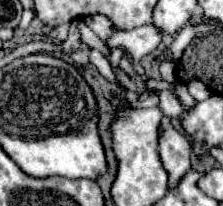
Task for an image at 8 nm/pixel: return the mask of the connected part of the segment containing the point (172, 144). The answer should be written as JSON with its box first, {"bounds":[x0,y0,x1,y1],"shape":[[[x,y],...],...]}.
{"bounds":[159,117,191,187],"shape":[[[169,117],[161,119],[161,129],[159,155],[163,167],[169,173],[169,187],[175,187],[179,179],[191,169],[191,143],[171,125]]]}

